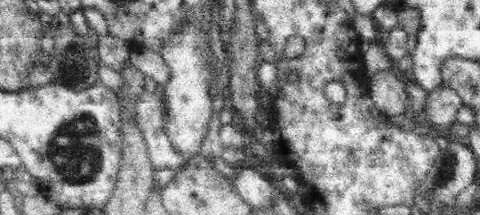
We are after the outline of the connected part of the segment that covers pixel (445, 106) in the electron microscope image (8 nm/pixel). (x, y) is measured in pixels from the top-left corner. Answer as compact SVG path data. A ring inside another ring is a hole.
M445 85L444 88L435 87L426 92L424 112L419 120L422 124L428 124L428 129L433 129L434 133L446 134L457 121L456 113L462 107L460 97Z

